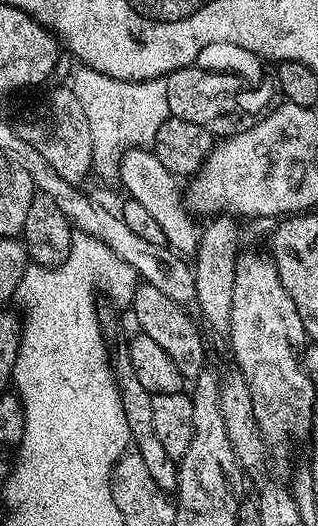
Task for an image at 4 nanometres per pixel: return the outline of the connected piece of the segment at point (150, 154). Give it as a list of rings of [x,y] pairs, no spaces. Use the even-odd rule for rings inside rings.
[[[150,148],[129,150],[119,160],[117,177],[118,180],[123,180],[123,185],[127,188],[126,196],[143,204],[157,218],[161,231],[165,231],[167,248],[184,259],[194,258],[199,249],[200,226],[195,226],[196,218],[188,210],[180,182],[169,171],[165,171],[165,167],[161,167],[161,159],[157,159],[155,152]]]

